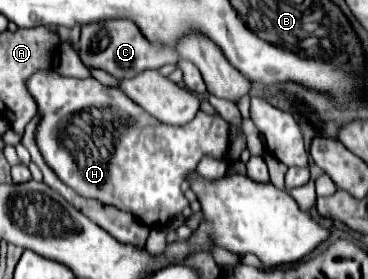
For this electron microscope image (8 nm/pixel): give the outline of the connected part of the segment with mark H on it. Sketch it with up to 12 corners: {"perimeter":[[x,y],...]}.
{"perimeter":[[96,78],[26,84],[44,162],[78,196],[148,228],[230,130],[154,120]]}

